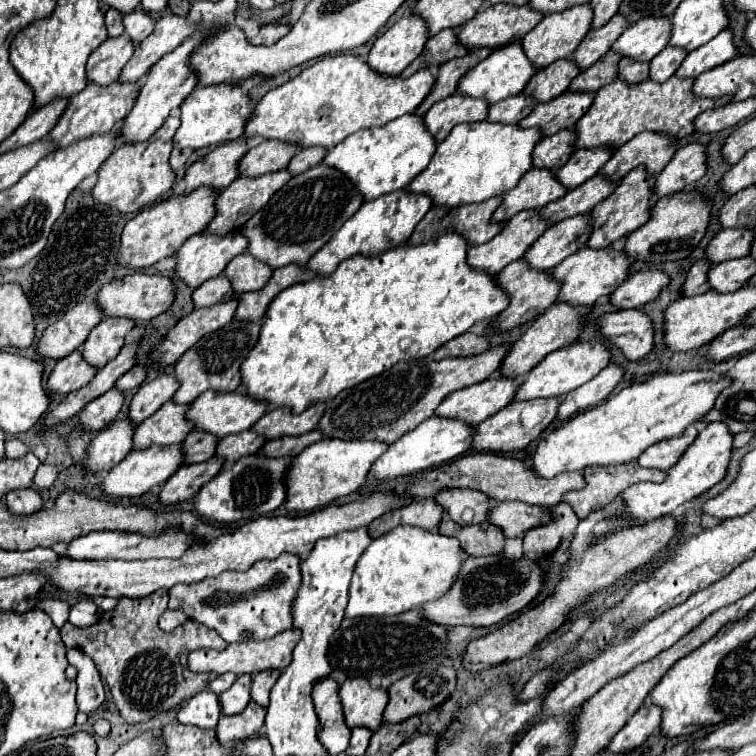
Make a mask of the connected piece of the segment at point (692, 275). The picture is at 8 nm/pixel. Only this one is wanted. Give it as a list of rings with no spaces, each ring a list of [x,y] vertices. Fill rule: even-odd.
[[[706,261],[694,263],[690,267],[690,271],[686,273],[686,279],[682,283],[680,295],[682,297],[692,297],[692,295],[708,291],[708,285],[706,285],[706,273],[708,273],[708,269],[710,269],[710,263],[706,263]]]

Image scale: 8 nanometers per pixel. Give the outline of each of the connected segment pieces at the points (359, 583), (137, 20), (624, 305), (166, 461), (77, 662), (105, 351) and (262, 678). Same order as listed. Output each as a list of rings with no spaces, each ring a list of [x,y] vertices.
[[[396,527],[390,533],[374,539],[356,563],[350,601],[346,605],[346,617],[386,617],[400,615],[404,611],[422,607],[428,601],[440,599],[444,591],[452,587],[462,559],[462,547],[456,537],[426,531],[420,527]]]
[[[138,9],[134,13],[124,15],[124,33],[134,45],[140,43],[142,39],[146,39],[152,31],[154,31],[154,21],[148,13],[140,13],[140,9]]]
[[[640,271],[630,275],[612,295],[608,301],[618,309],[640,309],[648,301],[656,299],[660,289],[668,285],[668,275],[662,271]]]
[[[154,445],[146,451],[132,451],[116,467],[108,471],[108,475],[100,483],[100,491],[110,497],[140,497],[148,489],[162,485],[172,473],[178,471],[180,463],[182,463],[180,445]]]
[[[78,649],[68,651],[68,661],[70,661],[70,665],[74,665],[78,669],[76,705],[80,712],[90,715],[105,701],[104,685],[98,675],[98,669],[96,669],[94,661]]]
[[[108,317],[102,319],[88,335],[88,339],[82,345],[82,357],[88,361],[88,365],[102,369],[108,361],[112,361],[122,345],[126,333],[134,327],[132,319],[124,317]]]
[[[276,669],[262,671],[262,673],[254,675],[254,679],[252,679],[252,699],[256,703],[260,703],[262,707],[266,707],[268,699],[270,699],[270,689],[274,687],[278,677],[280,677],[280,671],[276,671]]]

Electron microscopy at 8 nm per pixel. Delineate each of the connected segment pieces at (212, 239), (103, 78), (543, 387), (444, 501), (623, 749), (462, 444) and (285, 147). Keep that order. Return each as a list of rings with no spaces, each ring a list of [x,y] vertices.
[[[240,231],[228,235],[194,235],[176,251],[176,275],[192,289],[218,277],[226,263],[248,247]]]
[[[124,37],[106,39],[88,59],[86,63],[86,79],[88,83],[108,87],[118,79],[122,67],[132,57],[134,45]]]
[[[598,341],[562,347],[554,353],[550,353],[548,357],[544,357],[528,375],[524,375],[520,387],[514,395],[514,401],[528,401],[528,399],[540,399],[540,397],[548,399],[548,397],[566,395],[568,391],[584,385],[588,379],[598,375],[608,365],[608,359],[610,359],[608,347]]]
[[[452,489],[452,491],[440,491],[436,495],[436,501],[446,509],[448,517],[462,525],[472,523],[486,523],[488,511],[492,509],[494,501],[488,499],[482,491],[476,489]]]
[[[640,707],[632,719],[614,735],[608,743],[606,751],[612,755],[624,755],[632,749],[640,747],[660,725],[660,709],[658,707]]]
[[[430,417],[424,423],[420,423],[416,429],[408,431],[408,435],[402,435],[396,443],[388,445],[386,453],[382,453],[380,459],[376,459],[368,475],[372,475],[378,481],[416,475],[420,471],[426,471],[430,467],[442,465],[446,461],[464,455],[466,451],[470,451],[470,441],[472,441],[472,427],[468,423],[462,423],[458,419]]]
[[[262,141],[260,145],[248,149],[248,153],[238,163],[240,177],[260,177],[264,173],[280,171],[288,165],[298,147],[280,141]]]

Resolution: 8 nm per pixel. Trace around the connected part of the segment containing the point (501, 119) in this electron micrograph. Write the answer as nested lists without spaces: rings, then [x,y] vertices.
[[[522,93],[510,99],[504,99],[500,103],[490,105],[488,109],[488,119],[492,123],[508,123],[514,125],[520,119],[524,119],[530,111],[534,109],[534,99],[532,97],[524,97]]]

